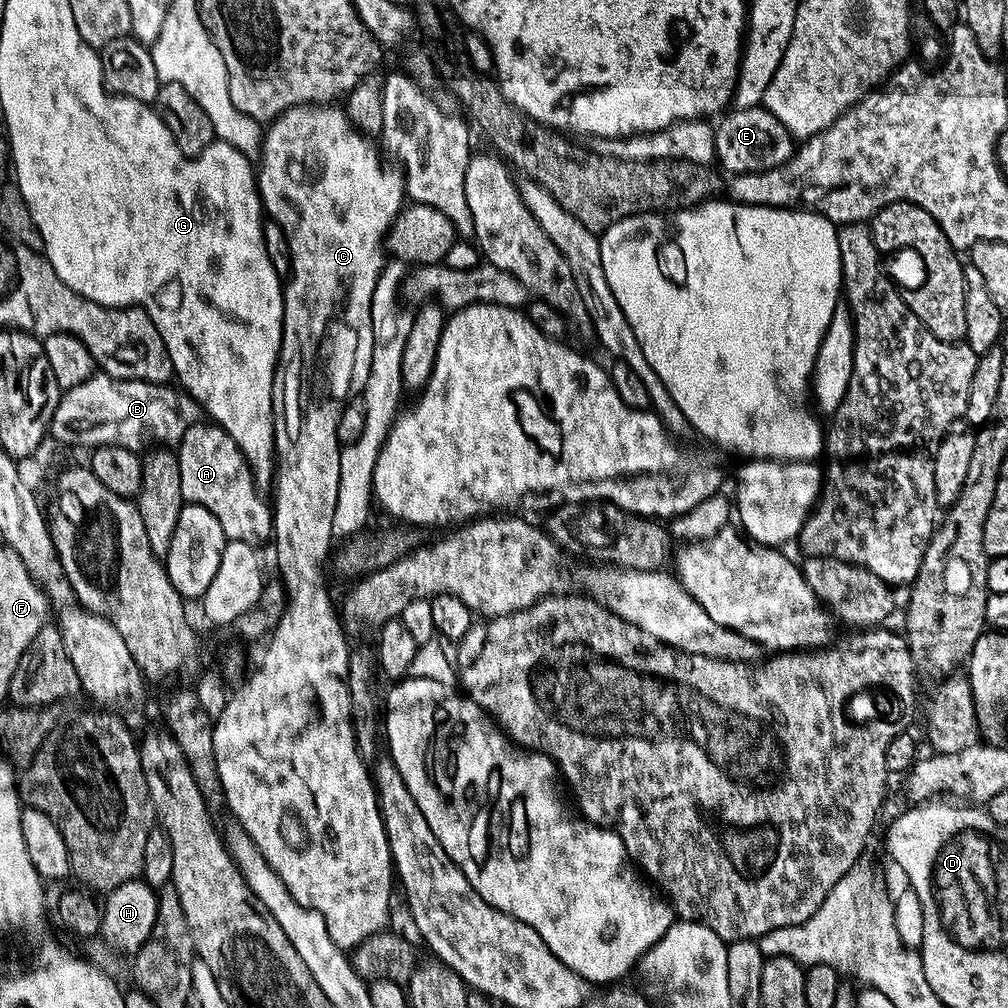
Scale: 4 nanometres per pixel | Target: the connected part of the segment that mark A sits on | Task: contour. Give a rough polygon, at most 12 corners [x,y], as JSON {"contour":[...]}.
{"contour":[[211,422],[176,452],[185,501],[228,540],[273,539],[272,510],[242,450]]}

